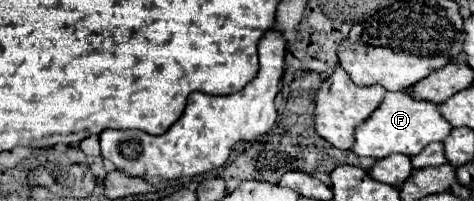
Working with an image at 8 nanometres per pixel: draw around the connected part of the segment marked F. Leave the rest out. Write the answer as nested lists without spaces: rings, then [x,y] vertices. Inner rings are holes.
[[[386,92],[382,104],[354,130],[354,150],[358,156],[386,158],[394,152],[416,156],[430,142],[442,142],[450,134],[452,126],[442,118],[438,106],[424,100],[414,100],[408,92]]]

